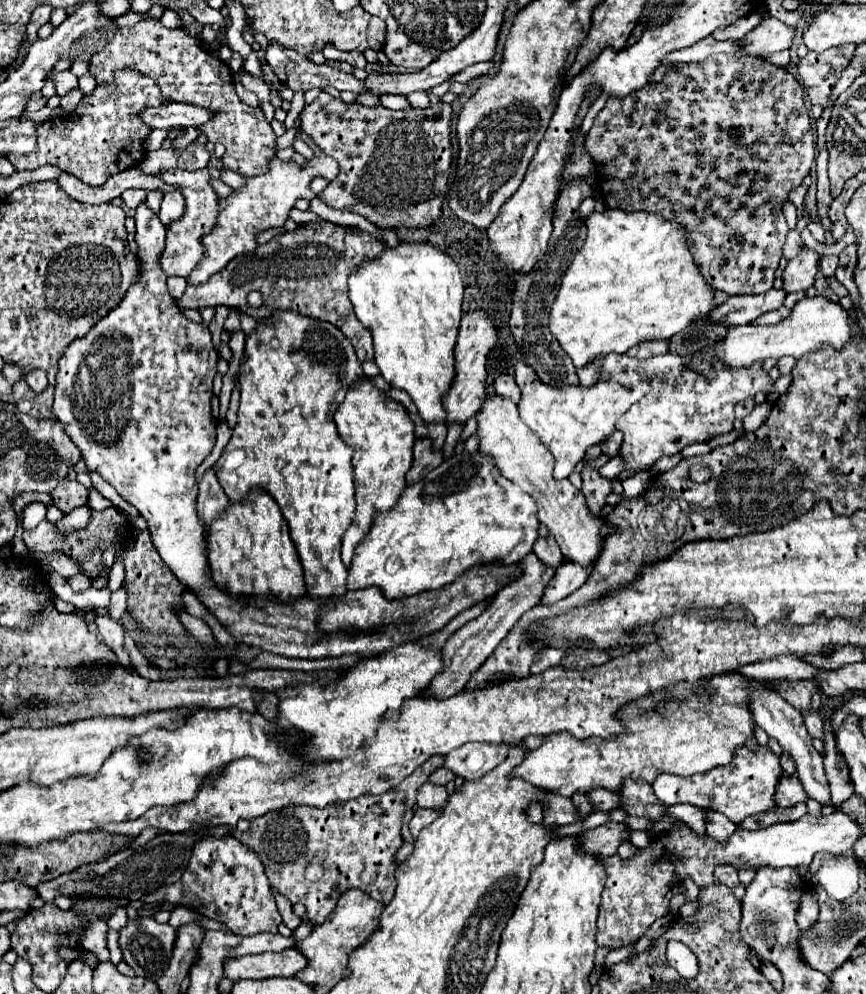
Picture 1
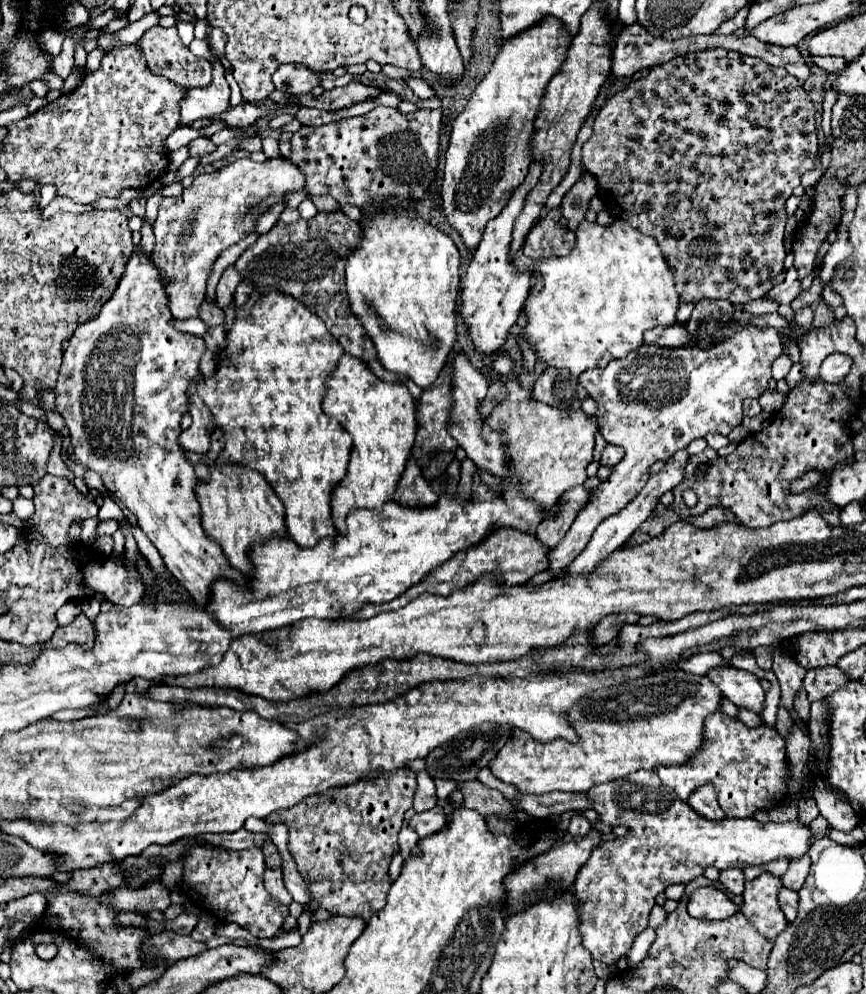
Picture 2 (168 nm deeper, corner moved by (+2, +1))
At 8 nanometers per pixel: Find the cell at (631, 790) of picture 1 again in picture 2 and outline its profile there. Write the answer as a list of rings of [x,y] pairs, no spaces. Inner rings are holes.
[[[634,771],[624,779],[608,781],[602,785],[594,785],[586,791],[586,797],[592,809],[598,813],[600,821],[606,825],[624,825],[628,833],[614,841],[604,841],[592,851],[592,857],[580,869],[574,883],[576,911],[578,911],[578,929],[582,937],[582,945],[590,951],[592,959],[598,959],[606,965],[614,965],[626,951],[632,947],[632,941],[638,933],[648,927],[648,913],[654,907],[654,897],[660,895],[672,883],[688,883],[704,873],[706,867],[714,865],[716,869],[728,867],[750,867],[750,865],[766,865],[774,859],[788,857],[796,859],[808,851],[808,825],[800,821],[788,823],[758,823],[756,819],[738,819],[724,817],[722,821],[710,821],[698,815],[686,801],[682,801],[672,789],[662,785],[654,771]]]

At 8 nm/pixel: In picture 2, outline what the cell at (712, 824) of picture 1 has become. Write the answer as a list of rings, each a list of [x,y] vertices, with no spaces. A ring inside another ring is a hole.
[[[702,785],[700,789],[694,789],[692,795],[688,797],[688,805],[692,805],[696,813],[708,817],[710,821],[720,821],[726,817],[716,801],[716,791],[712,785]]]

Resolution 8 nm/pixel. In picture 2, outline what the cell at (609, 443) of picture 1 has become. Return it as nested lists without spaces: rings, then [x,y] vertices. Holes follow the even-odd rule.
[[[606,445],[604,451],[602,451],[602,459],[600,459],[600,465],[608,465],[608,467],[614,467],[616,463],[620,463],[624,457],[624,451],[618,447],[618,445]]]

